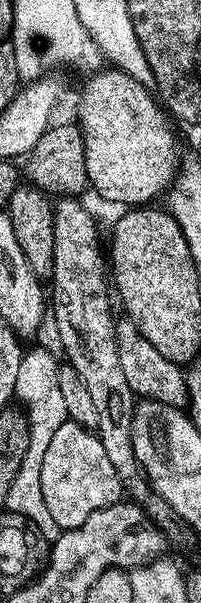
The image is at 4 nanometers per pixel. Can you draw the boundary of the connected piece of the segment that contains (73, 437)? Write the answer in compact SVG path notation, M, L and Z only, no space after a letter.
M71 421L58 425L46 454L42 456L42 497L61 529L82 525L90 513L121 502L125 491L119 471L106 457L95 430Z

